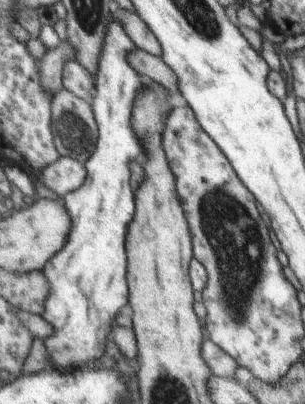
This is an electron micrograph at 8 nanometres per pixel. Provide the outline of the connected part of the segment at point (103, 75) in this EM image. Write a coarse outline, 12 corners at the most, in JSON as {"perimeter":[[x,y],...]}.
{"perimeter":[[110,20],[90,104],[98,137],[71,232],[41,268],[49,367],[101,360],[127,304],[131,104],[147,80]]}

